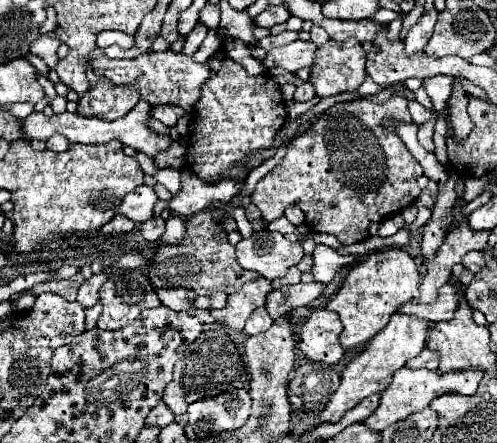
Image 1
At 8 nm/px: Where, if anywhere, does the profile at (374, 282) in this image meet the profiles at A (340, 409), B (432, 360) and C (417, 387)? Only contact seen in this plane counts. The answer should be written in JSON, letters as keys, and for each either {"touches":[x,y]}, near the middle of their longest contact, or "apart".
{"A":{"touches":[380,329]},"B":"apart","C":"apart"}

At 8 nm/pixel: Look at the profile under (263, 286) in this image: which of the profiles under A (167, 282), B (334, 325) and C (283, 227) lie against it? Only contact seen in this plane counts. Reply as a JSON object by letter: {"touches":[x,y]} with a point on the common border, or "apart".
{"A":{"touches":[243,284]},"B":"apart","C":"apart"}

